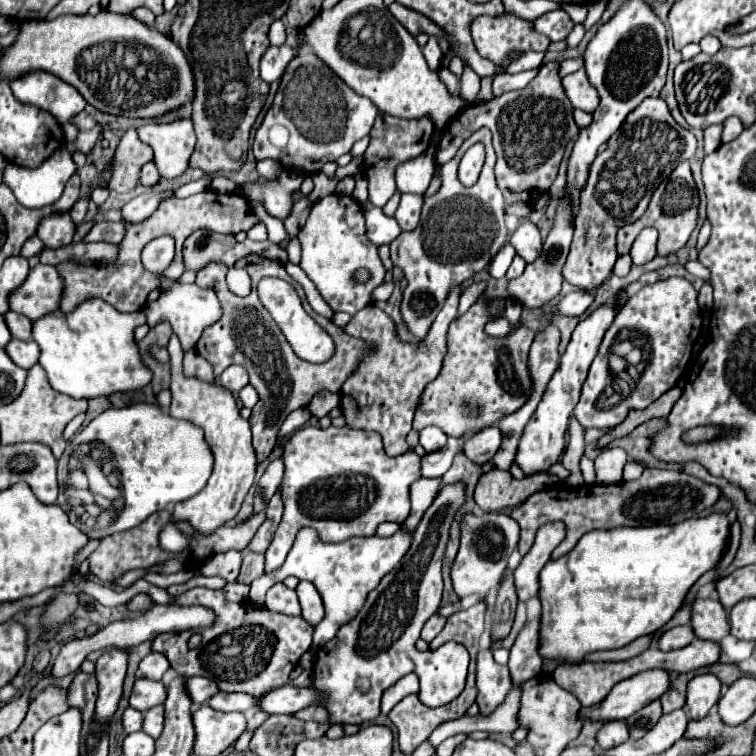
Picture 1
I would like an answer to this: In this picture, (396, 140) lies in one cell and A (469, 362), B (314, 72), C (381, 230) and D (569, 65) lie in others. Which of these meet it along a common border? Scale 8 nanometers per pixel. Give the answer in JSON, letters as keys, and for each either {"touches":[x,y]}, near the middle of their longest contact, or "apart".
{"A":"apart","B":{"touches":[373,123]},"C":{"touches":[374,204]},"D":"apart"}

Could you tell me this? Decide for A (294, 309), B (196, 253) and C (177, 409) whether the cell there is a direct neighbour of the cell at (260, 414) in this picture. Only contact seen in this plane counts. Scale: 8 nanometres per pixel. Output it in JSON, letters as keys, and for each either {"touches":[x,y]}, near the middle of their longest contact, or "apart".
{"A":{"touches":[279,327]},"B":{"touches":[262,257]},"C":{"touches":[251,441]}}

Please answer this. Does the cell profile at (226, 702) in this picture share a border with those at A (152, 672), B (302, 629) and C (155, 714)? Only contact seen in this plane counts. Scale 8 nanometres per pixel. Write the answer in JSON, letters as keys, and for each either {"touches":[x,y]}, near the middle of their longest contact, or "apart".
{"A":"apart","B":{"touches":[238,692]},"C":"apart"}

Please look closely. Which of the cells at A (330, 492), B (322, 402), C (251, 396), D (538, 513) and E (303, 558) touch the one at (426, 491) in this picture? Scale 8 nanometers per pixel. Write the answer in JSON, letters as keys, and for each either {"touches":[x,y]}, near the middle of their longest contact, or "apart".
{"A":{"touches":[410,499]},"B":"apart","C":"apart","D":"apart","E":{"touches":[406,530]}}

